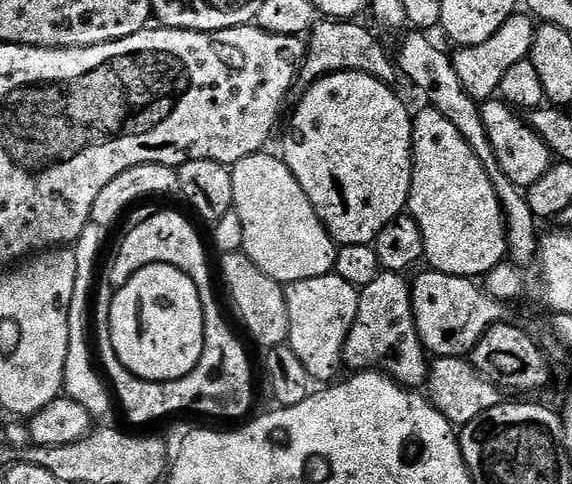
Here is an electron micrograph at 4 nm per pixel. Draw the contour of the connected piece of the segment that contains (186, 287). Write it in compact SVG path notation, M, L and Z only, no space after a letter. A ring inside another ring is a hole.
M155 263L138 268L121 283L108 307L110 349L118 361L147 383L169 383L189 375L204 348L204 310L194 281L174 265Z

